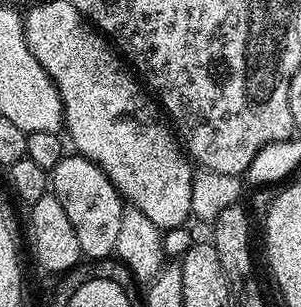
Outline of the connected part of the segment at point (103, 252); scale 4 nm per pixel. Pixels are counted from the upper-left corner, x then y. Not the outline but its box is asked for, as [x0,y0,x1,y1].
[49,153,125,258]

